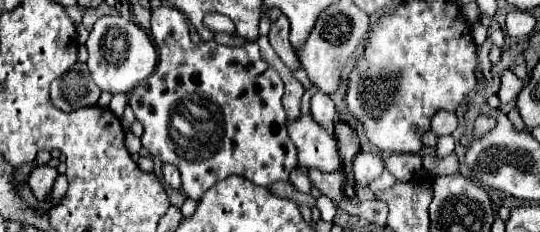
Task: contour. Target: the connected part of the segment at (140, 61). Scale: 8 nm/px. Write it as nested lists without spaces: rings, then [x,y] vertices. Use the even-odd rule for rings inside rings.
[[[103,16],[95,22],[87,42],[87,66],[93,82],[109,94],[129,94],[135,84],[141,84],[157,68],[157,50],[143,28],[121,16]]]

